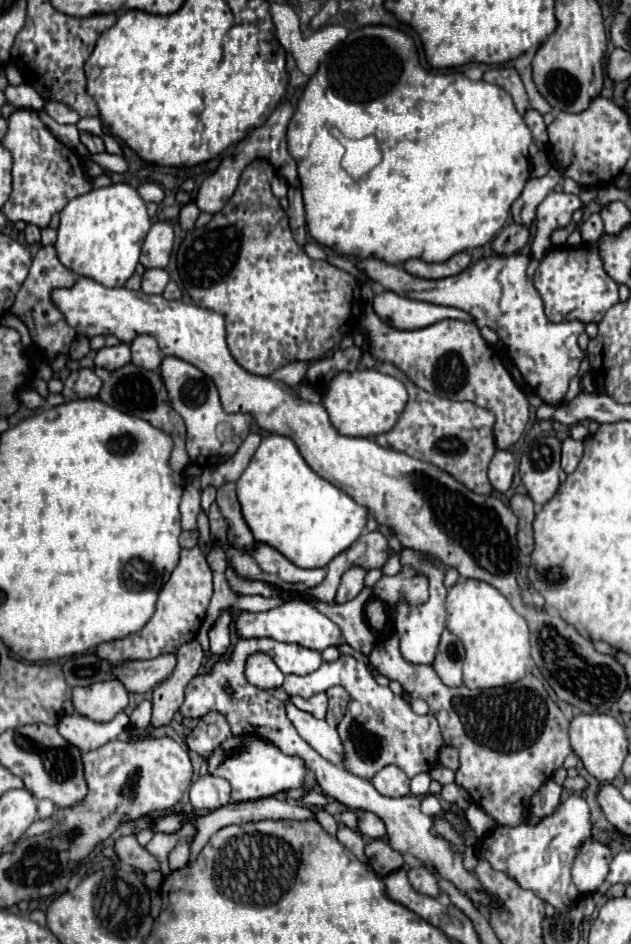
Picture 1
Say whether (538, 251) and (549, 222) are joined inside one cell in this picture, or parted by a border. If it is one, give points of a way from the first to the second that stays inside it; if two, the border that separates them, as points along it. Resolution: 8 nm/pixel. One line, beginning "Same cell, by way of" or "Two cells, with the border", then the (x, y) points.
Same cell, by way of (542, 237)

